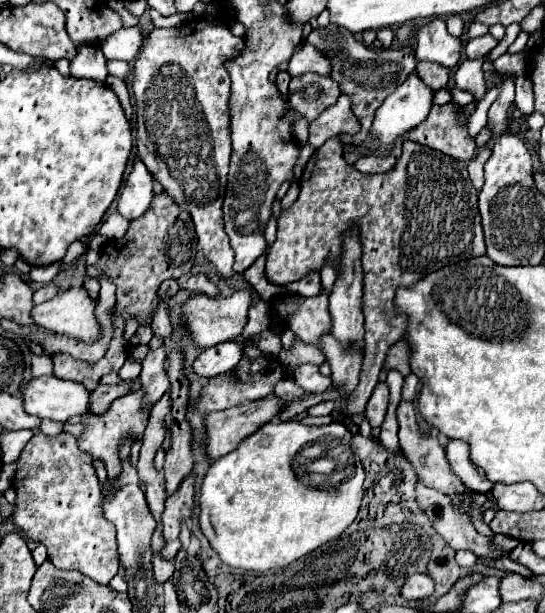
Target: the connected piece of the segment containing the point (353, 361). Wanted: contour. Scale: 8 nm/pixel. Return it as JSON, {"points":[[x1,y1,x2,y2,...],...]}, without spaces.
{"points":[[327,334,319,338,319,350,325,354,327,362,331,364,333,388,343,394,341,400,347,400,359,386,359,372,363,358,357,356,357,352,345,352,345,348,337,348,333,336,329,338]]}

